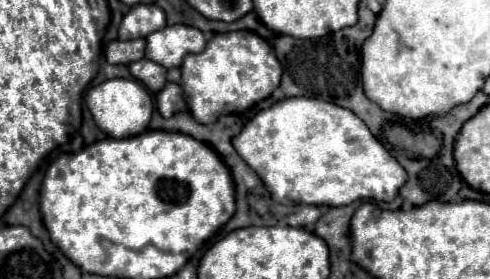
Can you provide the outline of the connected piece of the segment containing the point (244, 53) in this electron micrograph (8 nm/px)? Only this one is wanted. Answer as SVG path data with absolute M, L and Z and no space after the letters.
M249 30L215 34L203 52L189 54L181 64L181 88L197 122L211 124L223 114L239 114L265 100L281 80L281 64L261 36Z

